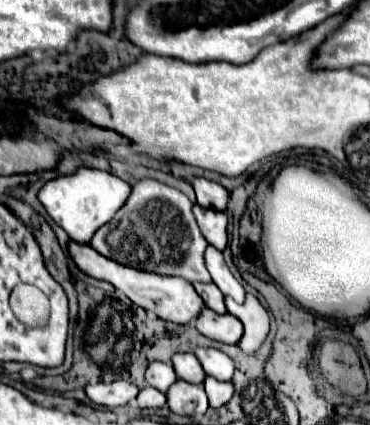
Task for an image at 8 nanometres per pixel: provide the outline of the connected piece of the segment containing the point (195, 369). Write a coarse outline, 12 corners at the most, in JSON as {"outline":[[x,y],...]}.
{"outline":[[175,354],[177,378],[203,384],[205,372],[195,354]]}

